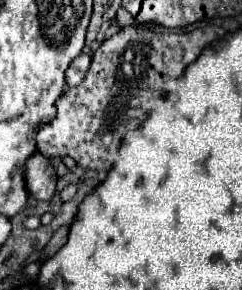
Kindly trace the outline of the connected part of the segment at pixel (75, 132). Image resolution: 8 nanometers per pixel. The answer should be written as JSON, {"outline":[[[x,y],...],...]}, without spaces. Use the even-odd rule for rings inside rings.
{"outline":[[[144,27],[120,29],[98,47],[86,79],[56,101],[56,117],[40,127],[36,135],[38,151],[48,159],[68,155],[84,169],[108,173],[122,141],[146,121],[154,101],[164,97],[164,83],[178,79],[188,63],[196,61],[202,49],[220,35],[224,35],[224,31],[218,27],[196,29],[182,35],[156,33]]]}

